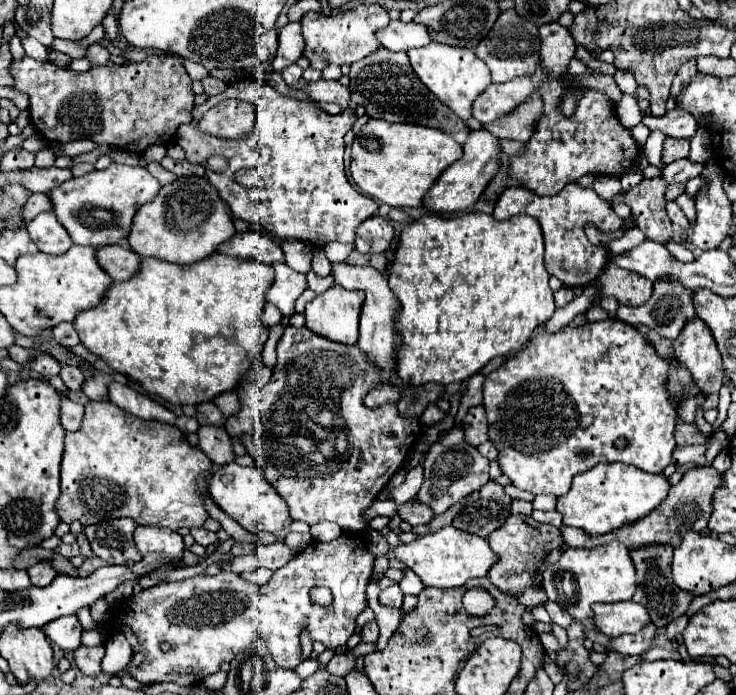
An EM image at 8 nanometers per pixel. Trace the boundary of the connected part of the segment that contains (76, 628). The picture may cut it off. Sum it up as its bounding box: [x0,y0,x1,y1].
[43,616,81,652]

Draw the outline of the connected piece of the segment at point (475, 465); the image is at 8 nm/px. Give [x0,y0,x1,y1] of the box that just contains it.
[417,426,489,514]

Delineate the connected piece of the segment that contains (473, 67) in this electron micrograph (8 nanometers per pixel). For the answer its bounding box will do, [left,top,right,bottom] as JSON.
[407,42,491,120]

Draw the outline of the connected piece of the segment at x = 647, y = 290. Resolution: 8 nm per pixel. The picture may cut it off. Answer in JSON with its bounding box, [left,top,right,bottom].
[599,264,653,306]

